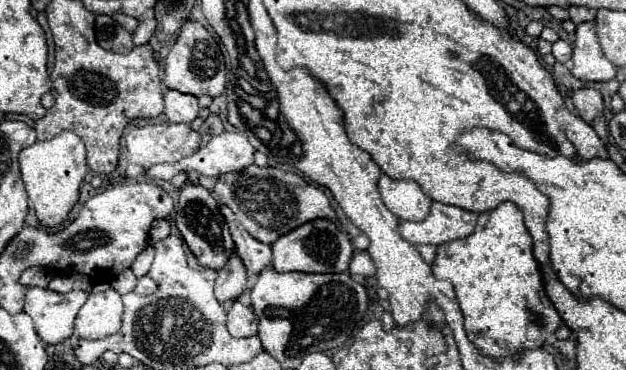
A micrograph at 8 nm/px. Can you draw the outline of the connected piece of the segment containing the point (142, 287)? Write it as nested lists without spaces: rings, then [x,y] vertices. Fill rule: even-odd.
[[[142,276],[142,278],[138,278],[138,284],[136,284],[134,292],[140,294],[140,296],[148,296],[148,294],[152,294],[156,288],[158,288],[158,286],[156,286],[156,282],[154,282],[150,276]]]

